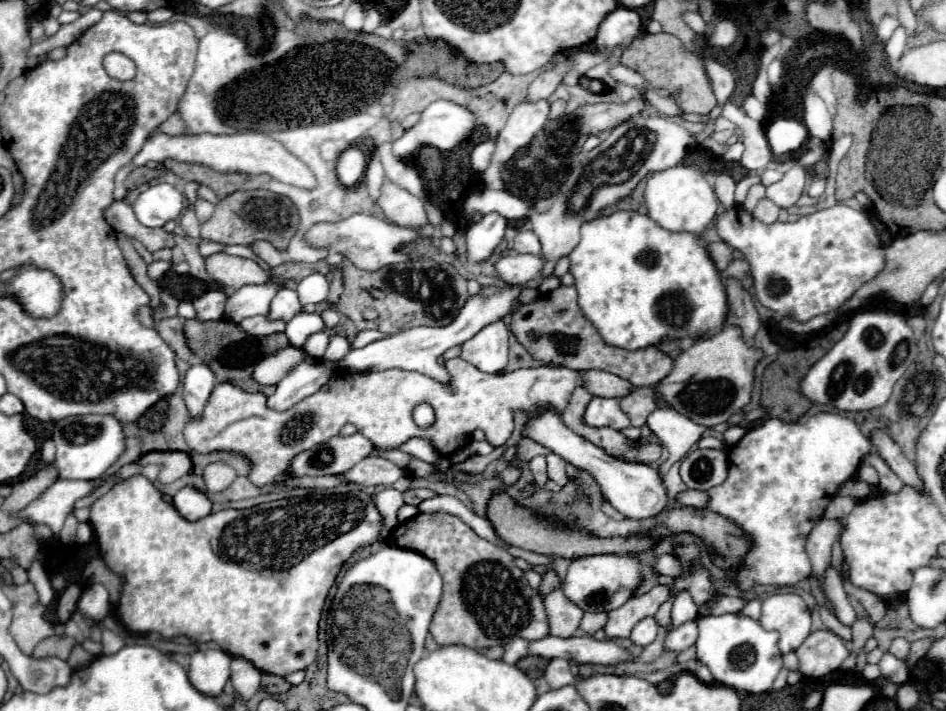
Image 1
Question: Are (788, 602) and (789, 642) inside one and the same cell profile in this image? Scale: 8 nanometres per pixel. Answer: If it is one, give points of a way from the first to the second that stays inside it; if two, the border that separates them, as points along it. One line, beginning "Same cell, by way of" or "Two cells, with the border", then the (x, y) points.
Same cell, by way of (798, 622)

